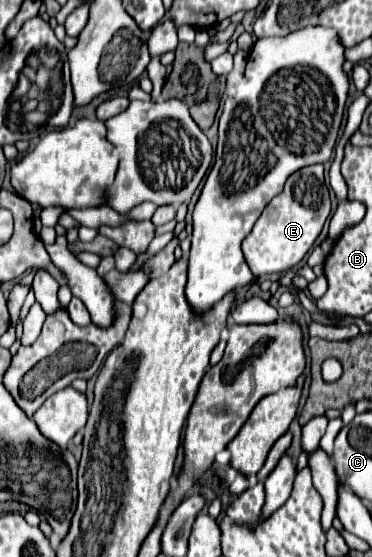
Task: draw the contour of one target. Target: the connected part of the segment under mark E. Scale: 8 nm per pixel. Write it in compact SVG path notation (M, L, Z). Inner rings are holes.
M309 165L293 173L285 181L283 191L277 197L273 197L271 203L263 209L253 231L243 239L241 249L251 273L255 277L261 277L293 269L313 247L315 239L319 237L325 225L325 219L329 217L329 211L331 201L329 187L325 185L323 177L323 165Z

